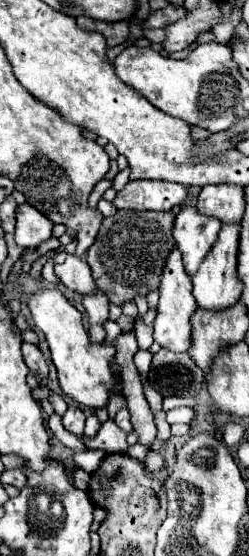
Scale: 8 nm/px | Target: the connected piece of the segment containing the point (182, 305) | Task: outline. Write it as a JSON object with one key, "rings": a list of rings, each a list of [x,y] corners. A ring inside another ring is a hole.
{"rings":[[[175,248],[167,256],[163,274],[161,274],[161,284],[159,284],[159,304],[157,304],[157,318],[155,318],[155,332],[153,338],[159,342],[163,348],[171,352],[187,352],[191,346],[191,324],[189,318],[197,310],[195,298],[191,294],[191,278],[183,270],[181,262],[181,252]]]}

